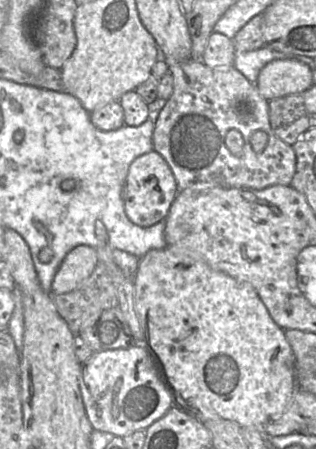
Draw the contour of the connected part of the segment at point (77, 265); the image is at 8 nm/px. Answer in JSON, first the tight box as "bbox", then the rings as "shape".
{"bbox":[50,245,98,295],"shape":[[[86,245],[74,247],[60,264],[50,293],[59,295],[75,290],[92,274],[97,264],[98,257],[94,248]]]}

